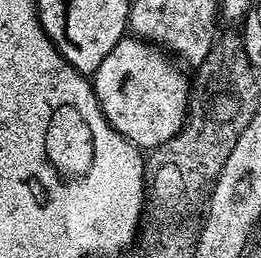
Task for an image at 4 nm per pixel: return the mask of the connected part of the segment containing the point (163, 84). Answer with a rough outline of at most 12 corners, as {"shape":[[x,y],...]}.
{"shape":[[123,36],[92,75],[111,128],[146,152],[186,122],[191,79]]}

